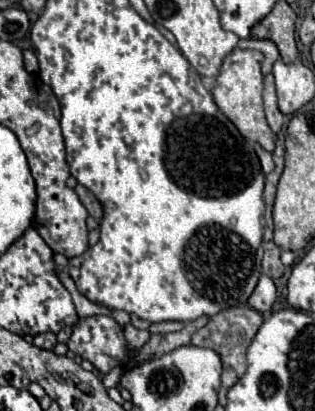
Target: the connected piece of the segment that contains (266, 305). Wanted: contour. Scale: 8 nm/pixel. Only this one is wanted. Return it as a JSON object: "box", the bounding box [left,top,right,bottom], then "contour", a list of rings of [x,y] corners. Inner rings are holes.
{"box":[249,274,277,314],"contour":[[[261,274],[257,288],[253,290],[253,294],[251,294],[251,298],[249,298],[249,304],[251,304],[255,310],[259,310],[261,314],[269,314],[275,298],[277,298],[277,290],[275,290],[273,280],[271,280],[267,274]]]}

